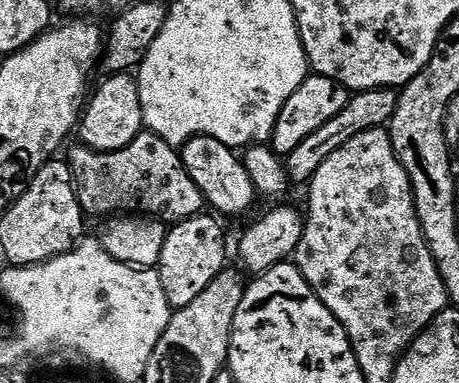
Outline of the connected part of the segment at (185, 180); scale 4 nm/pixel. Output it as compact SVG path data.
M141 131L125 149L109 153L100 153L83 143L77 146L66 154L66 160L76 185L76 198L89 218L141 213L175 223L195 217L203 210L200 208L205 208L205 199L184 170L179 152L157 133Z

